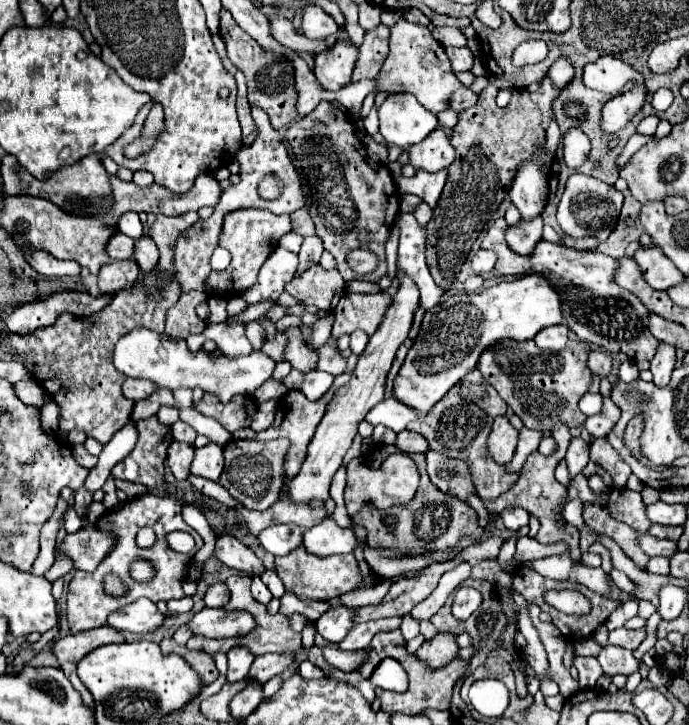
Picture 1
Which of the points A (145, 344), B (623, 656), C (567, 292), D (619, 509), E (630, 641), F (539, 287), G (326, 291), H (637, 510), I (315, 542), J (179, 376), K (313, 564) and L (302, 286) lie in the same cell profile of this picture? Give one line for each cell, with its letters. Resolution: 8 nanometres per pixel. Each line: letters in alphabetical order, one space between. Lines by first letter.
A J
B
C
D H
E
F
G L
I
K

